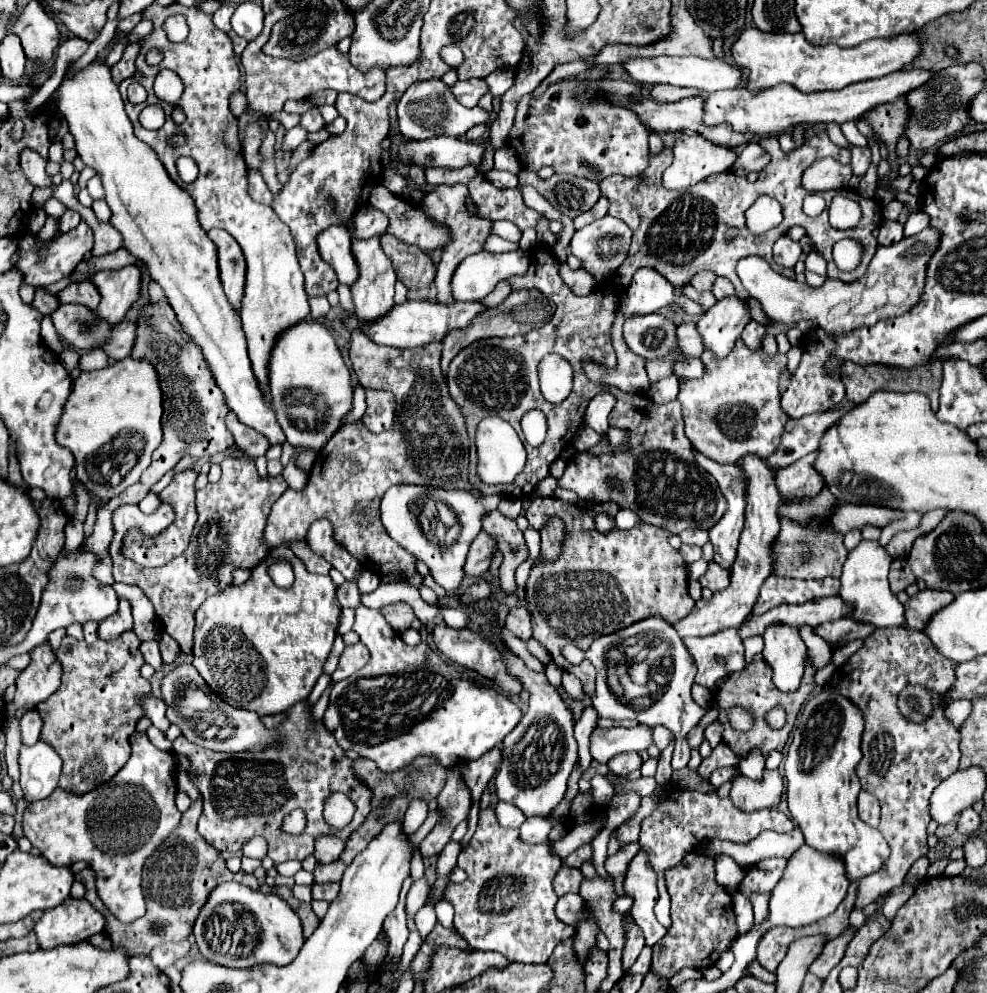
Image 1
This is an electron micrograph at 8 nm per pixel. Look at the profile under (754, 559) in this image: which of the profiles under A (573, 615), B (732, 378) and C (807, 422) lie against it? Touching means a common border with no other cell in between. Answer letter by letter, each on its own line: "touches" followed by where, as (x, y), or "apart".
A: touches (686, 614)
B: touches (750, 454)
C: touches (768, 466)

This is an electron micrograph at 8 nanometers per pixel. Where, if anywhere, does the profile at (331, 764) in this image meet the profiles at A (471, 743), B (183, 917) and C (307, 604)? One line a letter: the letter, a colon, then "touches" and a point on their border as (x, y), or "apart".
A: touches (333, 737)
B: touches (200, 834)
C: touches (294, 704)

